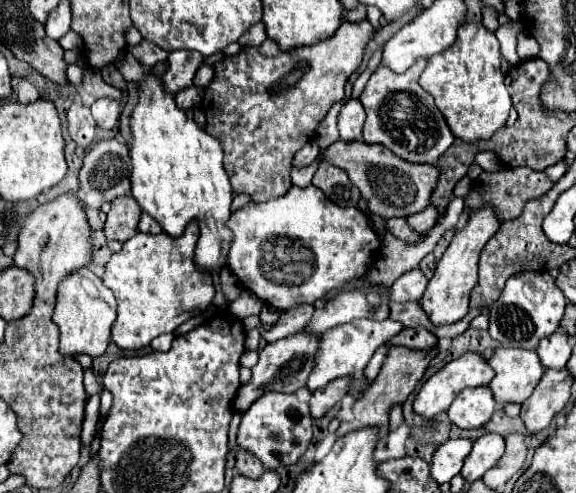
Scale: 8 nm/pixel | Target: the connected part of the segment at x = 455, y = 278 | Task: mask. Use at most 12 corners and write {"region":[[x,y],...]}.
{"region":[[491,205],[455,233],[419,301],[435,325],[469,311],[479,253],[501,227]]}

